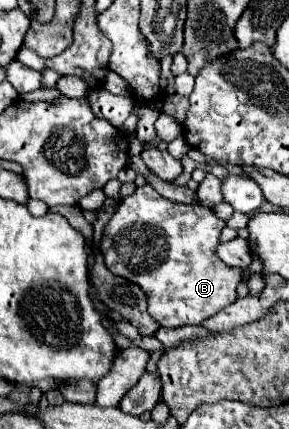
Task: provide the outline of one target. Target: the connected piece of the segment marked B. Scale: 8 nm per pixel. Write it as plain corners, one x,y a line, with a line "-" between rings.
143,185
121,201
103,231
103,241
107,243
101,243
99,249
113,275
125,277
145,291
149,315
161,327
201,325
237,299
235,289
241,283
243,271
223,265
215,255
223,227
225,221
213,209
199,203
173,203
153,187

